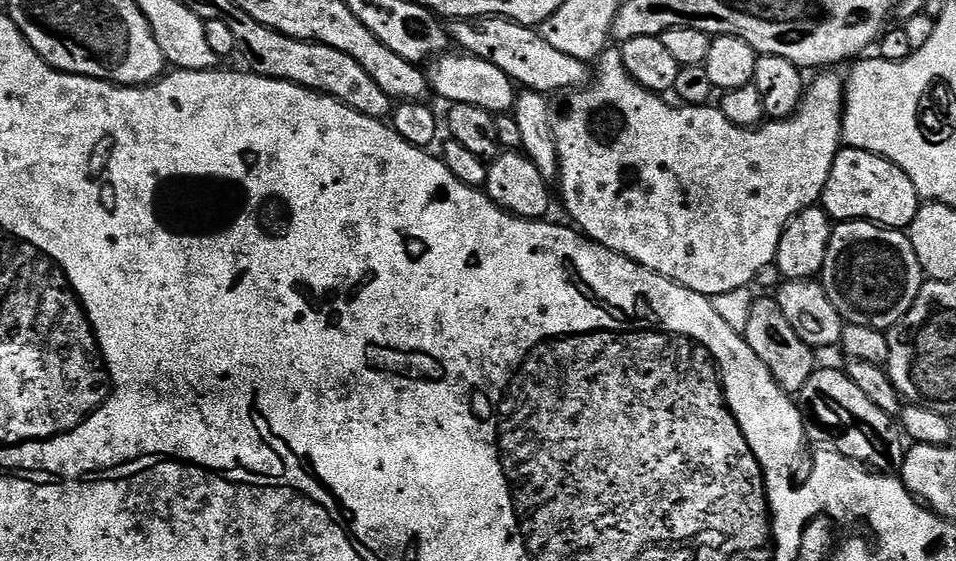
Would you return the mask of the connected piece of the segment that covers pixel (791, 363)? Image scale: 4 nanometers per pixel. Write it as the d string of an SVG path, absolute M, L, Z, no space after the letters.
M775 298L753 299L750 322L746 322L746 330L742 335L750 350L754 350L758 358L762 358L766 370L770 370L770 374L786 393L800 393L802 386L806 386L808 379L818 370L817 353L806 342L802 342L798 334L794 334L790 322L786 322L786 314L782 314L782 306L778 306Z

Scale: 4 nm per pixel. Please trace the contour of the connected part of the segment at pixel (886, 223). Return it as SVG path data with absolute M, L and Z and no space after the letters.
M841 147L836 157L831 157L824 177L824 193L819 198L825 212L833 221L869 220L883 228L907 230L921 206L920 195L908 175L894 162L877 152L861 148Z

